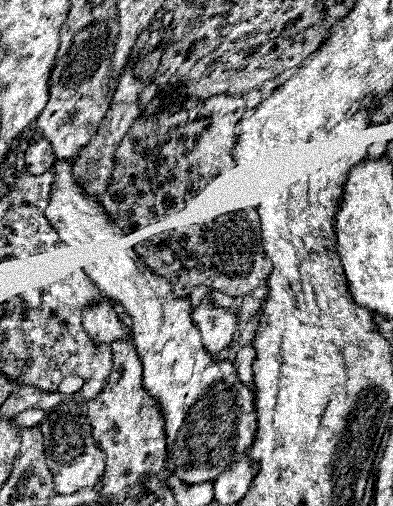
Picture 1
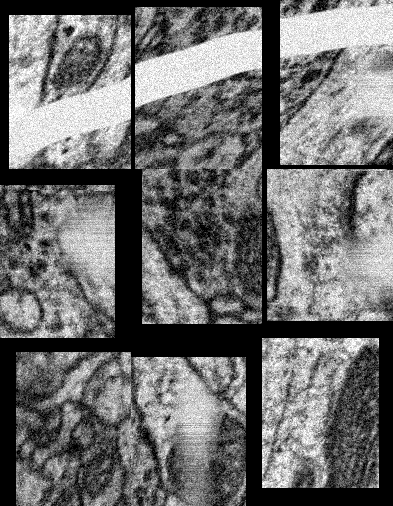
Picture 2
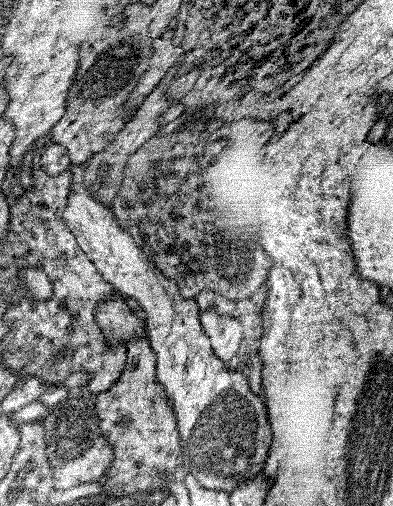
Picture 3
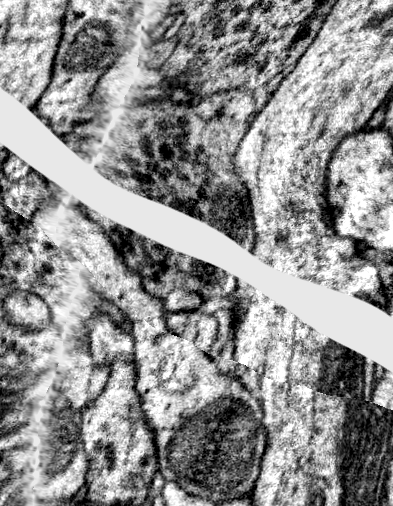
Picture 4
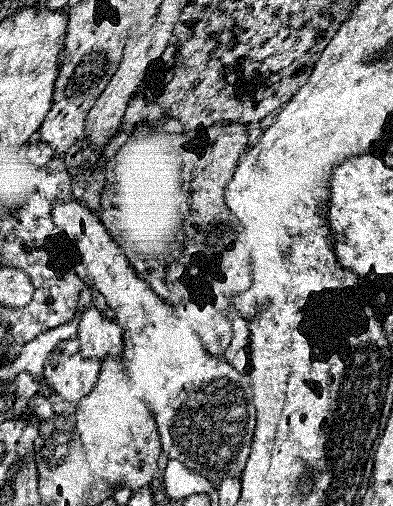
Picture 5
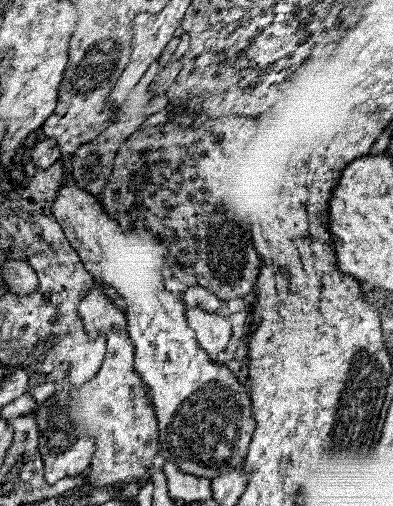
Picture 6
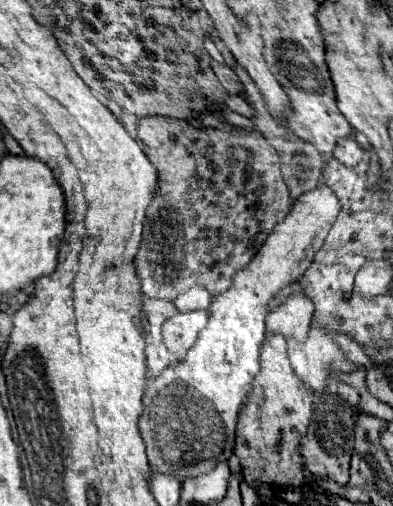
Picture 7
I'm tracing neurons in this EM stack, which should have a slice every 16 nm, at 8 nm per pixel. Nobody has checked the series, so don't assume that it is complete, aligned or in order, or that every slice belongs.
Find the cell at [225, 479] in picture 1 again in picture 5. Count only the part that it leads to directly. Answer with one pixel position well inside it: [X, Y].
[230, 491]

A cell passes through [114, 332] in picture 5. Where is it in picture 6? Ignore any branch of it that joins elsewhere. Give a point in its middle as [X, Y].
[100, 317]

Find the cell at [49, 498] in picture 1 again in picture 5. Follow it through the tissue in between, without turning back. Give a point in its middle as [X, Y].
[13, 489]

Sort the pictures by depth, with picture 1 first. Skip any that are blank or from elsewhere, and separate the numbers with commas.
1, 3, 6, 7, 4, 2, 5

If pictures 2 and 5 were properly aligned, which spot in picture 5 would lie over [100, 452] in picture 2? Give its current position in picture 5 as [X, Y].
[58, 424]

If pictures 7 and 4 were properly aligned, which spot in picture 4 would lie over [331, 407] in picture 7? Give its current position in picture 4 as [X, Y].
[61, 423]

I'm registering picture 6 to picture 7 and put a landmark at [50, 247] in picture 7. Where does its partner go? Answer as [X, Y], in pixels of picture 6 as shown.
[342, 247]

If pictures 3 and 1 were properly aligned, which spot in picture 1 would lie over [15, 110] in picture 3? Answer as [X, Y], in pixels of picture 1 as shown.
[0, 98]

